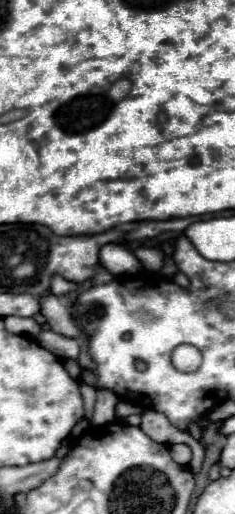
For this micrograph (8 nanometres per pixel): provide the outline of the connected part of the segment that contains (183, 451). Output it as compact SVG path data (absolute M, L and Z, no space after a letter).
M175 444L175 446L171 446L169 450L171 450L171 458L173 458L177 464L181 464L181 466L187 466L187 464L189 464L189 458L191 458L189 446L185 446L185 444Z

